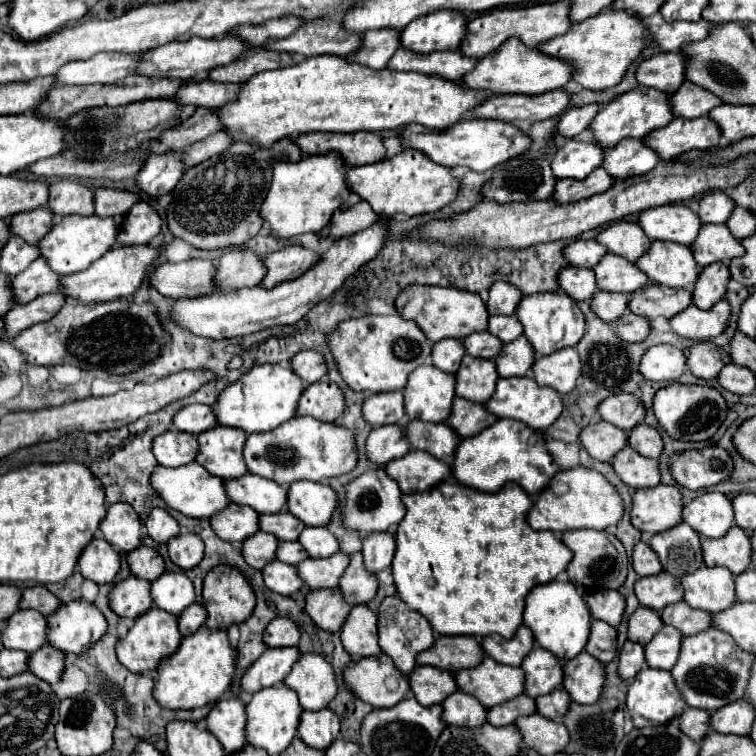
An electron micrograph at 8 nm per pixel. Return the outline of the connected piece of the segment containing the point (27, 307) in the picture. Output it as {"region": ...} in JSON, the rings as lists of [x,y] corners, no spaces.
{"region":[[[56,291],[56,293],[40,295],[38,299],[32,299],[30,303],[14,305],[4,315],[6,331],[10,331],[10,335],[6,335],[6,339],[16,337],[20,331],[28,329],[30,325],[36,325],[36,323],[52,319],[62,309],[64,303],[66,303],[66,295],[62,291]]]}

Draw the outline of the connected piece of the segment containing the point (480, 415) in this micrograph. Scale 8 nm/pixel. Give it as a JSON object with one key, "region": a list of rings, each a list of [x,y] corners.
{"region":[[[456,397],[452,403],[452,413],[448,417],[448,425],[464,439],[478,435],[482,429],[490,427],[496,421],[494,415],[484,411],[484,405],[468,403],[466,399]]]}

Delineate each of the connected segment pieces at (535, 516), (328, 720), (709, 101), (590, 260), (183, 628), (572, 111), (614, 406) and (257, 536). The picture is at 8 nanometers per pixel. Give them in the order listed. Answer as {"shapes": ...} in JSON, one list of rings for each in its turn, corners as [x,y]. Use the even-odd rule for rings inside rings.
{"shapes":[[[[574,467],[558,471],[554,479],[550,479],[546,489],[538,495],[528,511],[526,521],[536,531],[548,529],[554,533],[564,533],[568,529],[606,529],[608,525],[616,525],[620,521],[622,511],[622,499],[606,477],[586,467]]],[[[304,711],[300,715],[298,737],[312,749],[326,749],[340,731],[340,719],[330,711]]],[[[684,81],[682,87],[670,97],[670,103],[674,103],[676,117],[696,119],[696,117],[708,115],[714,107],[722,105],[724,101],[718,95],[714,95],[712,91],[698,87],[692,81]]],[[[576,239],[562,249],[564,259],[574,267],[594,267],[594,263],[598,263],[598,259],[604,253],[608,253],[608,251],[600,243],[582,241],[582,239]]],[[[192,603],[190,607],[186,607],[186,611],[182,611],[182,615],[178,617],[178,625],[180,625],[180,633],[182,637],[196,633],[206,621],[206,609],[198,603]]],[[[598,105],[570,107],[570,109],[562,115],[562,119],[560,119],[558,127],[556,127],[556,133],[562,135],[562,137],[572,139],[572,137],[576,137],[580,131],[584,131],[584,129],[590,125],[590,121],[594,119],[596,113],[598,113]]],[[[628,393],[612,395],[598,405],[598,415],[602,421],[618,425],[624,431],[630,431],[634,425],[644,419],[644,403]]],[[[258,531],[254,535],[250,535],[244,543],[242,543],[242,555],[246,559],[246,563],[254,569],[262,569],[266,563],[274,561],[274,551],[276,551],[278,541],[274,539],[274,535]]]]}

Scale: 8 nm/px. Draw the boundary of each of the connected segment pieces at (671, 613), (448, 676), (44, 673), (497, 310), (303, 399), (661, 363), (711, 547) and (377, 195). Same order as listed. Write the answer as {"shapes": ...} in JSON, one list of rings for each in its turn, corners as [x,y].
{"shapes":[[[[684,601],[676,603],[676,605],[668,605],[660,611],[660,619],[664,625],[672,625],[676,627],[684,637],[688,635],[696,635],[700,631],[706,631],[712,623],[710,623],[710,613],[698,611],[688,607]]],[[[416,667],[408,675],[410,691],[422,705],[436,705],[446,699],[446,695],[456,691],[454,675],[448,671],[438,671],[436,667]]],[[[48,643],[44,647],[40,647],[38,651],[34,651],[28,659],[28,671],[32,675],[36,675],[38,679],[46,681],[46,683],[56,683],[60,681],[64,669],[64,655],[62,651],[50,647]]],[[[498,281],[490,287],[490,297],[486,303],[488,315],[512,315],[520,299],[522,293],[514,285]]],[[[322,379],[302,391],[296,415],[310,415],[318,421],[334,423],[336,419],[340,419],[342,407],[344,399],[338,385],[330,383],[328,379]]],[[[672,345],[650,347],[640,361],[640,375],[650,381],[674,381],[686,367],[686,355]]],[[[730,527],[724,537],[702,539],[702,557],[708,567],[726,567],[740,575],[750,565],[750,539],[740,527]]],[[[418,149],[402,151],[392,159],[384,159],[372,165],[354,167],[348,171],[348,185],[354,193],[358,193],[364,201],[368,201],[376,215],[424,215],[436,213],[442,207],[450,205],[460,193],[460,179],[456,179],[450,167],[442,167],[434,163],[428,155]]]]}

